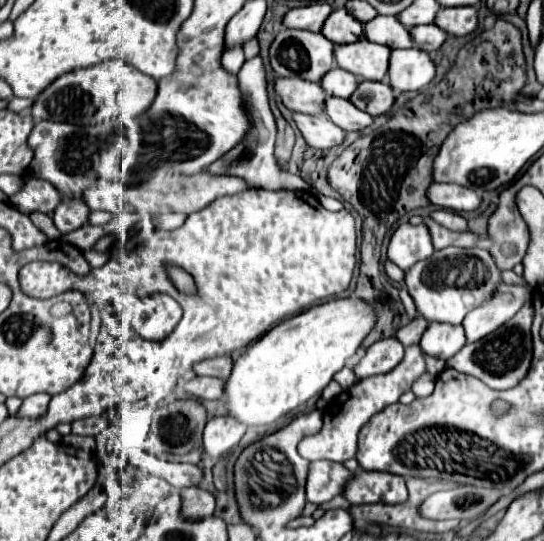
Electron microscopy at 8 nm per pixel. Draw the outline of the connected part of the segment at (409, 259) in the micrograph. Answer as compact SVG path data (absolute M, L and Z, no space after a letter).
M401 223L391 235L387 257L395 265L399 265L403 271L407 271L417 261L431 257L433 251L435 249L431 243L429 229L423 223L421 225Z

